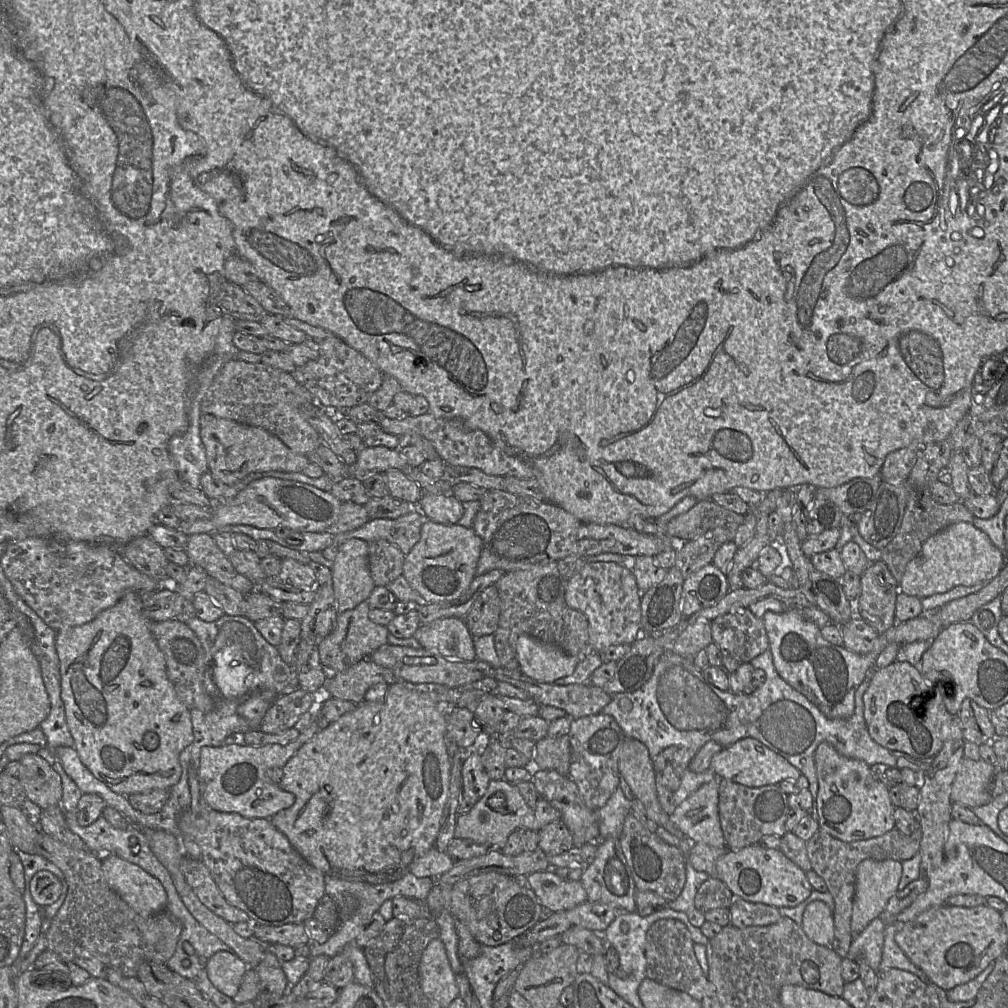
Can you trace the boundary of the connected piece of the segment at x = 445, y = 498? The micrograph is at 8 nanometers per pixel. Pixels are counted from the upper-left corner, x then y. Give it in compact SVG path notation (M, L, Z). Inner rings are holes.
M424 493L417 508L425 520L432 520L445 525L458 523L464 513L464 505L452 494Z

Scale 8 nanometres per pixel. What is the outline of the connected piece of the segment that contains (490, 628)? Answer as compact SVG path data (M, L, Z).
M496 585L481 592L464 618L473 638L494 634L501 613L501 600Z

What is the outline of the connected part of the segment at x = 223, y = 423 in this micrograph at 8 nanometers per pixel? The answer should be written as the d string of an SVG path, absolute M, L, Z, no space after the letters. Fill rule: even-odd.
M209 414L200 416L200 438L205 448L208 471L226 486L255 472L302 472L309 463L306 455L295 453L277 436L261 427Z

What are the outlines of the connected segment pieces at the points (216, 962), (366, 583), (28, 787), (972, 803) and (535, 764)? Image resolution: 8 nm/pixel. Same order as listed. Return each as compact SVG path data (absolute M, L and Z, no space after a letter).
M218 951L212 955L205 970L212 985L224 995L233 998L238 993L248 966L234 952Z
M357 538L342 543L331 573L339 613L366 601L376 587L369 570L368 543Z
M26 754L20 760L18 779L26 796L42 810L61 805L63 796L60 775L42 757Z
M964 758L951 789L951 801L969 808L988 804L992 800L990 785L997 767L984 760Z
M545 737L535 743L535 754L531 766L533 769L553 770L563 776L569 776L571 747L569 737Z

